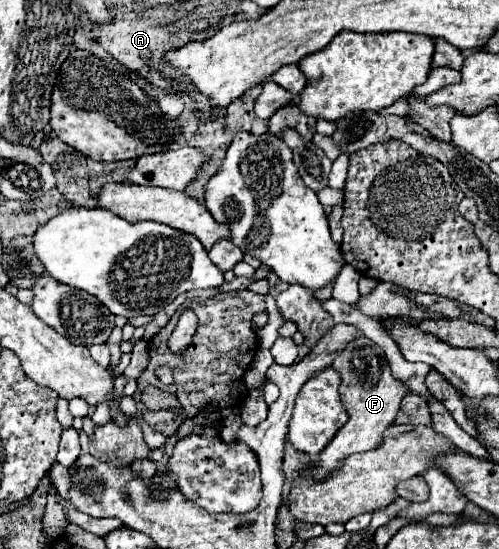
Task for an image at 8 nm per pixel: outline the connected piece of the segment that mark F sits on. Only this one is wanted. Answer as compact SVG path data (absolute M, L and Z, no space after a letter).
M358 336L346 344L344 350L334 358L334 370L340 372L340 398L348 412L348 422L338 430L338 434L328 442L326 450L316 454L314 460L314 478L326 478L328 472L340 466L340 460L354 452L366 452L376 448L382 442L382 432L388 424L394 422L402 398L408 394L408 384L394 378L388 366L388 360L378 344L366 336Z

